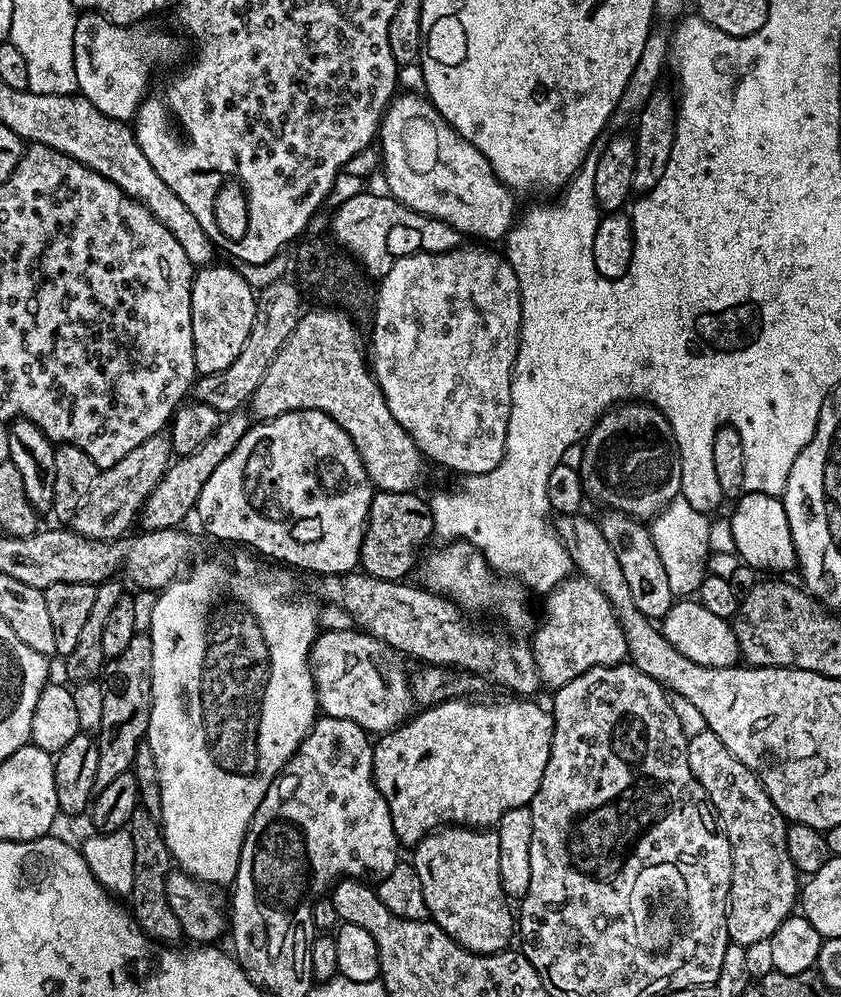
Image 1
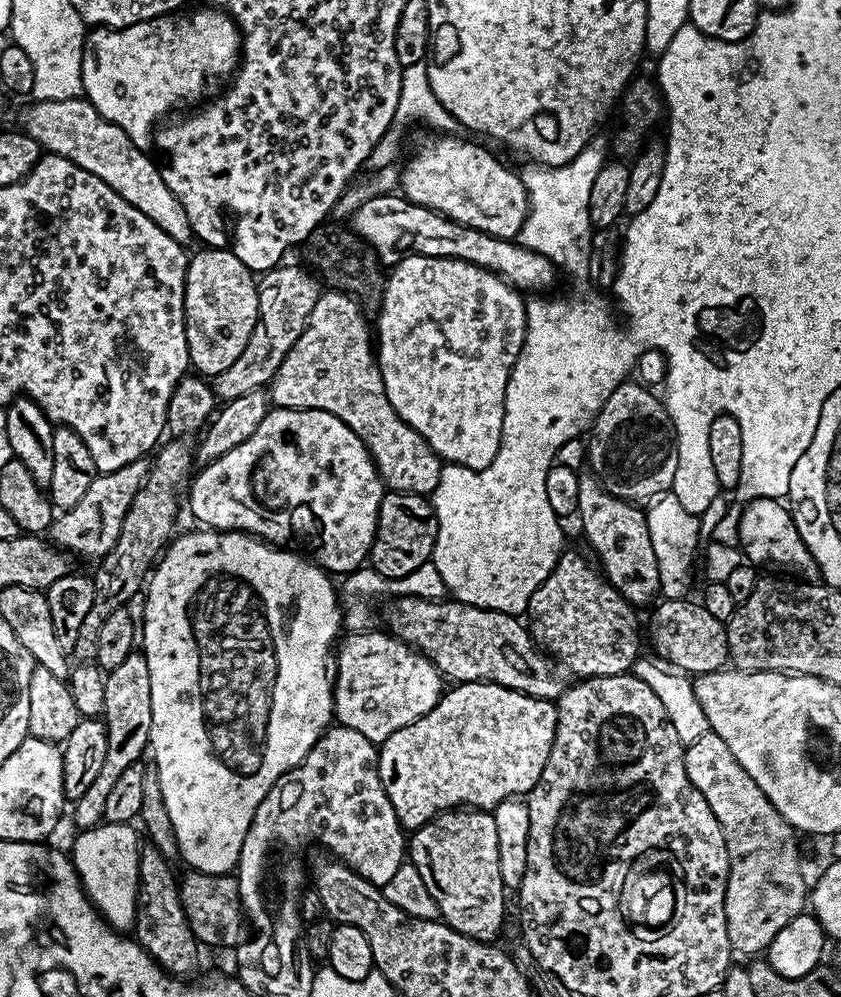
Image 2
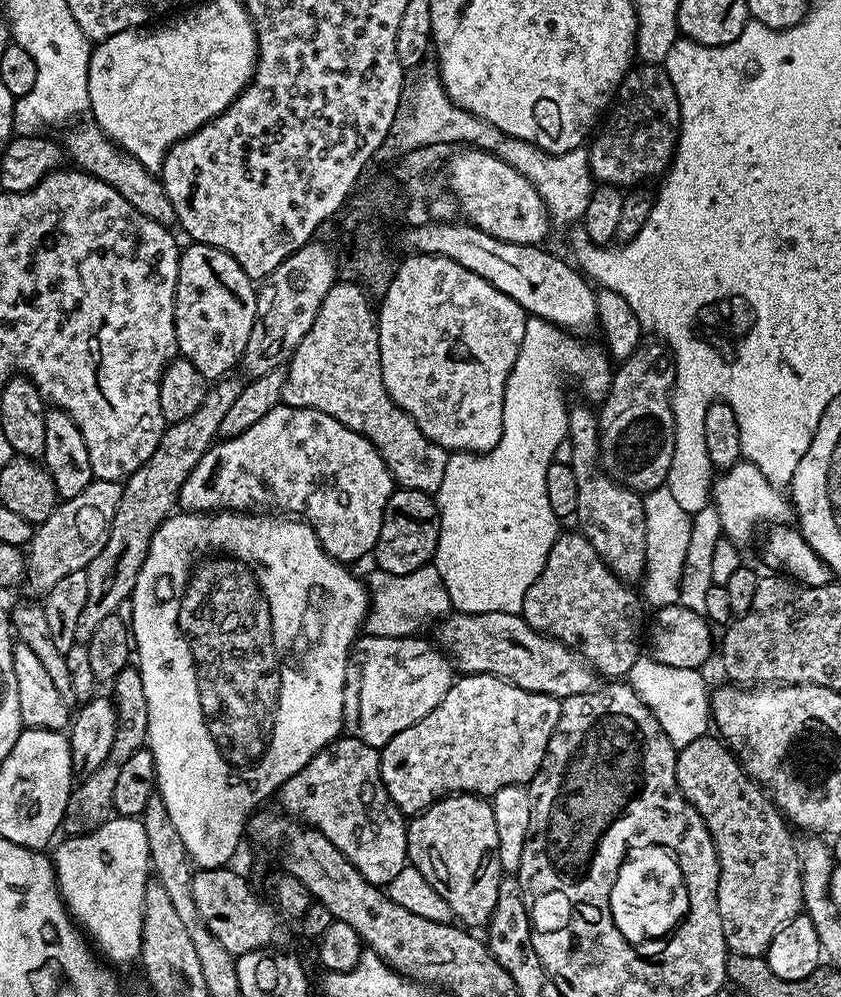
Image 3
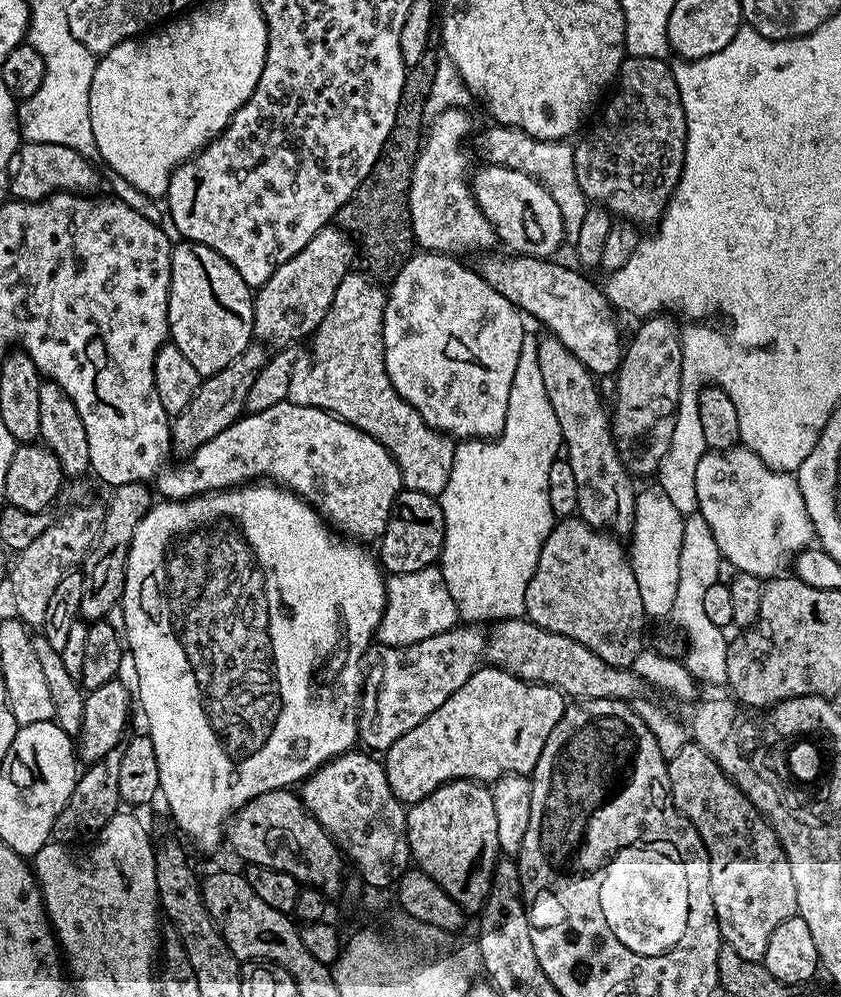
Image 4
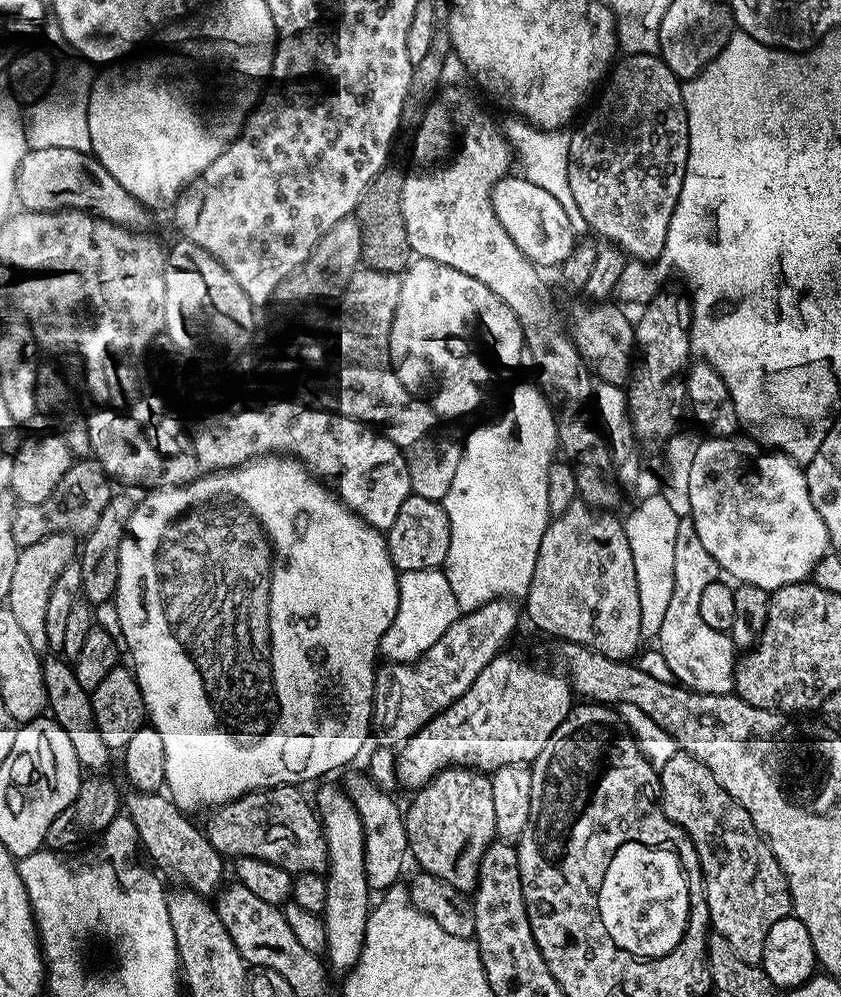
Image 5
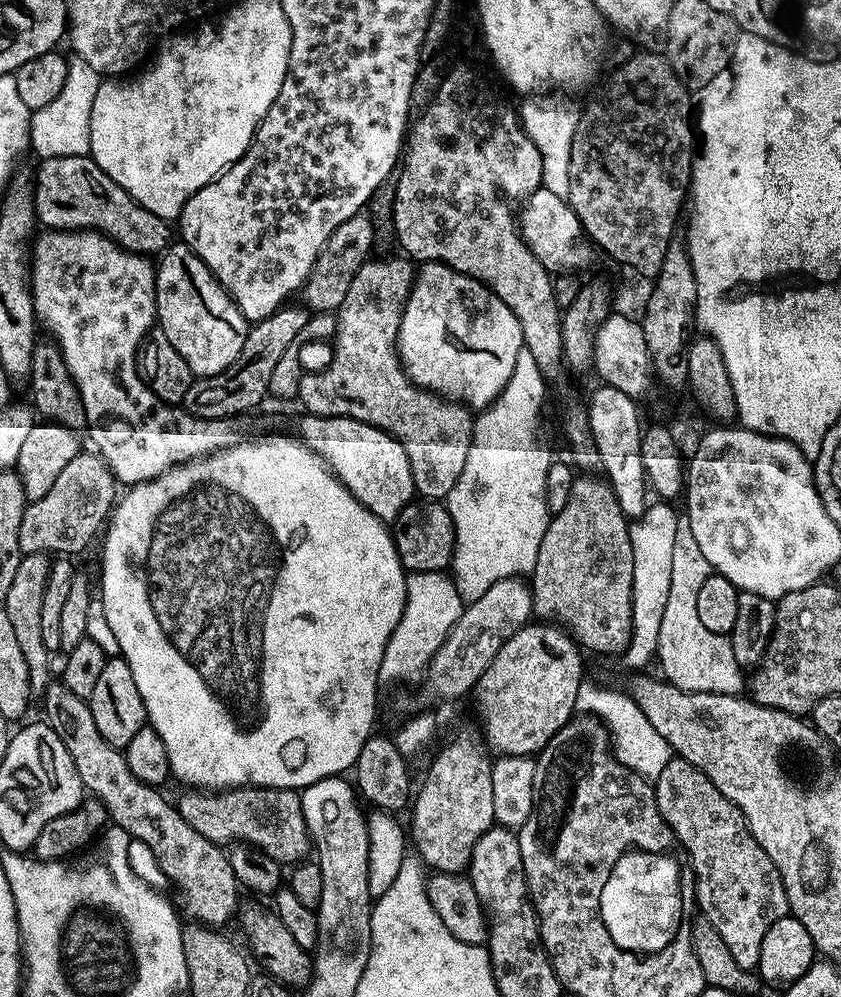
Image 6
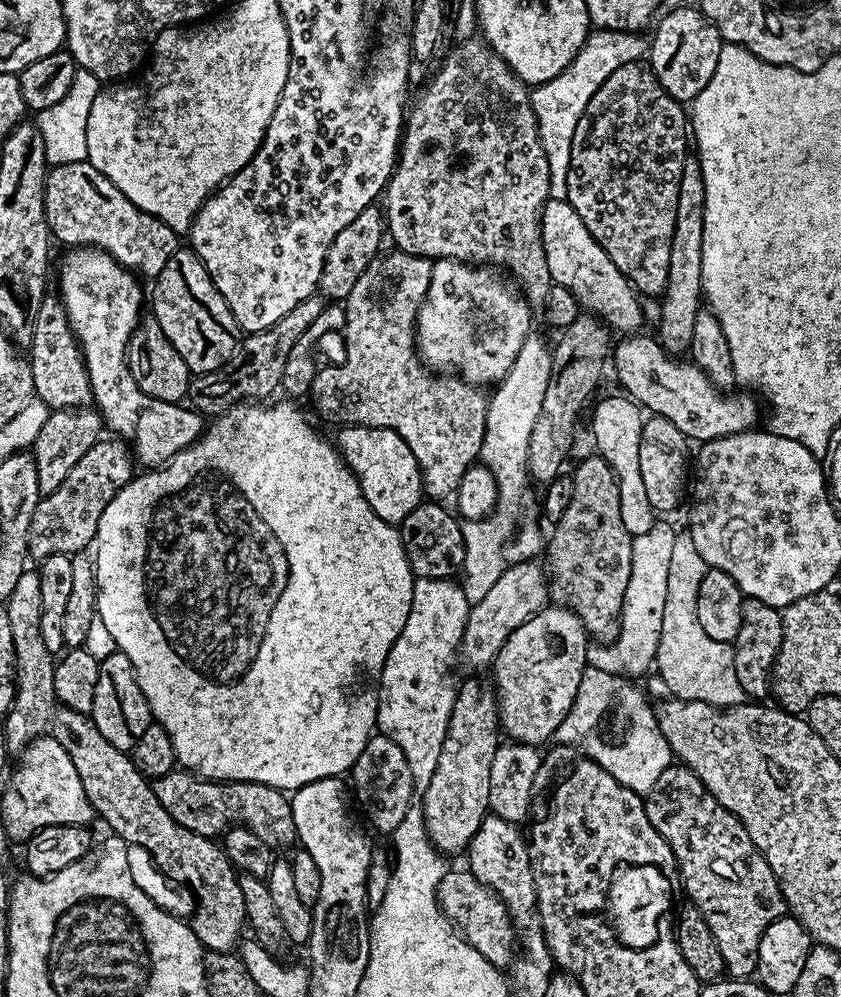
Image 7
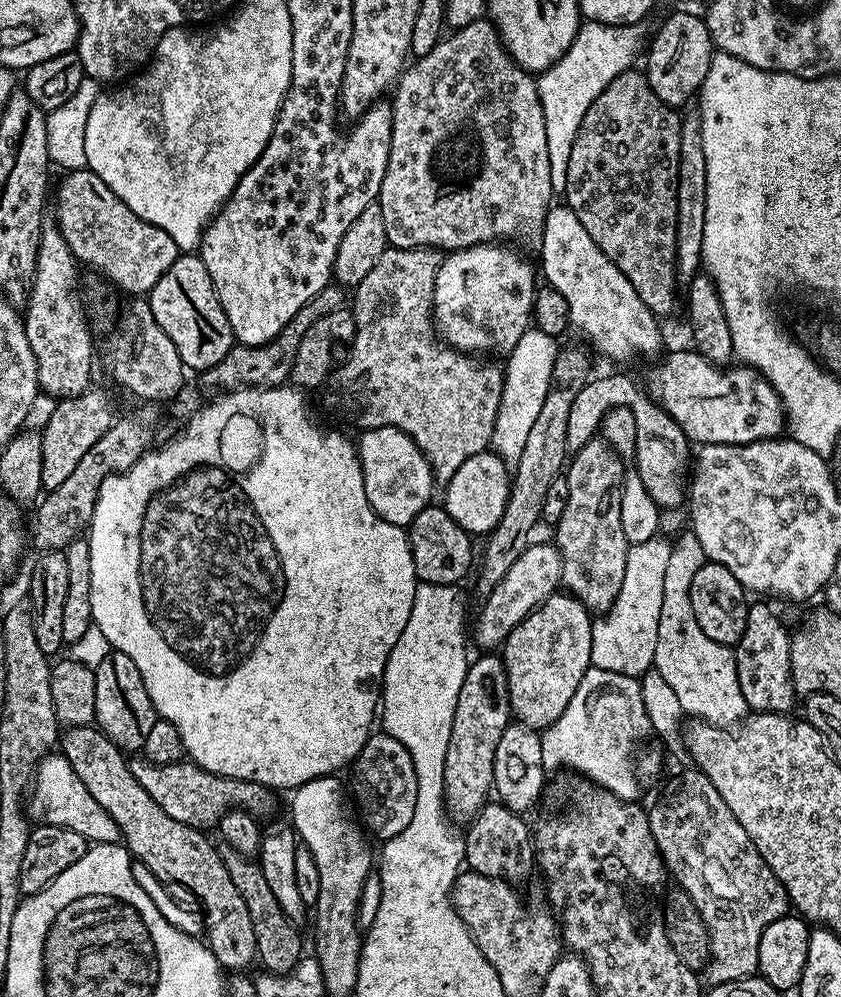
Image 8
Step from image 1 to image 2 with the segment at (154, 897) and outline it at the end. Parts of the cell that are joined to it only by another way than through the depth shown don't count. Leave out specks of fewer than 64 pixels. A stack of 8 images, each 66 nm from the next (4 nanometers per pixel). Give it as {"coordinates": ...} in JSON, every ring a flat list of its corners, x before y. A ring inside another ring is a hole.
{"coordinates":[[145,843,138,854,138,898,136,899,136,923,134,939,153,956,169,976,188,978,200,960,201,945,186,922,186,914,180,901,180,886,176,874,172,874,171,861,151,843]]}

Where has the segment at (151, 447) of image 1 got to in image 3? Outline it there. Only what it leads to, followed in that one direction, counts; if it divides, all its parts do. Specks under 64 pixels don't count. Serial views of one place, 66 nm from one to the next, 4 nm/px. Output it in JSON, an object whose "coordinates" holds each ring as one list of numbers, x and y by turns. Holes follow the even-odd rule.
{"coordinates":[[93,479,82,494,69,500,60,500,54,514,46,522,35,525,32,542,26,548,26,585,32,592,47,594,66,574,83,572,106,546,118,502,122,498,123,483,118,480]]}

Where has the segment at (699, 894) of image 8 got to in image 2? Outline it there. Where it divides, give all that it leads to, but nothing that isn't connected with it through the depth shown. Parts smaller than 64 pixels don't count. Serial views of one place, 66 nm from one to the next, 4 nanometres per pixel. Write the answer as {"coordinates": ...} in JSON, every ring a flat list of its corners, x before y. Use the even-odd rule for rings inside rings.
{"coordinates":[[709,730,684,749,684,765,690,782,706,798,710,810,714,810,714,818,718,818,718,826,722,826,722,838,726,842,728,855,728,881,724,895,726,910,726,934,730,938,733,953,740,952,747,958,763,953,774,942,774,934,790,922,790,918,801,915,805,911,806,901,810,896,809,881,804,881,804,872,800,869,800,848,796,845,798,833,789,826,786,818,774,810,770,798,758,790,758,782,738,766,738,758,730,754,730,746]]}

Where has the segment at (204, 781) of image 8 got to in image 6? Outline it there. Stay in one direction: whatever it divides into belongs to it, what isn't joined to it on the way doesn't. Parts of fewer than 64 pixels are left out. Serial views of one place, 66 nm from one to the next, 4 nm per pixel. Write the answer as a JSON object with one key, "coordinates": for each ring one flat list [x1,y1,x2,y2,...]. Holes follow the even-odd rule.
{"coordinates":[[245,786,242,788,225,788,216,790,184,790,180,800,175,801,176,809,210,842,221,846,246,844,262,850,270,858,274,858,281,866,295,866,305,859,304,856,313,851,312,835,308,833,306,818,302,814,300,792,291,788,258,788]]}

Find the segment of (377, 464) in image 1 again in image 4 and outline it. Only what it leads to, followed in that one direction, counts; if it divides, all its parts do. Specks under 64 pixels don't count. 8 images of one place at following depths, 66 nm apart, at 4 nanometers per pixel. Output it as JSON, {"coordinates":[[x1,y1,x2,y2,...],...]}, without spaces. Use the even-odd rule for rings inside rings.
{"coordinates":[[352,270,342,278,326,318,310,337,312,353,301,355,294,374,290,374,288,400,298,406,321,408,370,434,394,458,405,489,439,498,450,478,457,445,453,437,430,427,394,390,386,374,382,334,385,299,385,289,363,271]]}

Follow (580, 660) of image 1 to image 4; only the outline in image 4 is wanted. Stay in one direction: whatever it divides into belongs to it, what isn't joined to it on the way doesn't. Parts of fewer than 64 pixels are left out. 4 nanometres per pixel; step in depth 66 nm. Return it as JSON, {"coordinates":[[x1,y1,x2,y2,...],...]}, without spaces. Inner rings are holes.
{"coordinates":[[564,518,559,522,553,523,550,534,542,546,542,554,538,554,538,566,526,586,524,611,527,619,531,620,532,623,542,626,554,634,566,634,566,638,574,638,574,642,582,642,582,646,586,646,586,650,594,650,594,654,598,654,598,658,602,658,602,662,610,662,610,666,615,668,632,668,638,656,642,655,646,650,646,644,644,644,644,623,646,623,646,617,642,606,642,594,638,591,636,572,632,569,632,562,625,545,623,548,620,544,623,543,613,536,611,532,599,528,591,528,586,521,579,518]]}

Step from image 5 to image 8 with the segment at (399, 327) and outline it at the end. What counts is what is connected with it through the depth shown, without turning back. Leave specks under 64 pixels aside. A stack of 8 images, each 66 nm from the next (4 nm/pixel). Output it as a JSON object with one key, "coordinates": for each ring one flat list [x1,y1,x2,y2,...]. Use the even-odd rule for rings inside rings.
{"coordinates":[[500,242,491,244,475,244,473,248,457,248,447,253,448,257,440,260,440,268,436,272,436,281,434,282,434,294,432,295,432,315,434,317,434,327,438,333,439,339,443,341,449,348,455,348,461,354,477,354,476,352,504,352,511,353,514,345,518,342,518,338,522,338,522,334,527,332,532,320,532,309,534,307,534,297,538,292,538,283,536,284,536,276,532,273,532,264,524,256,519,256,515,252,515,247,505,246]]}

